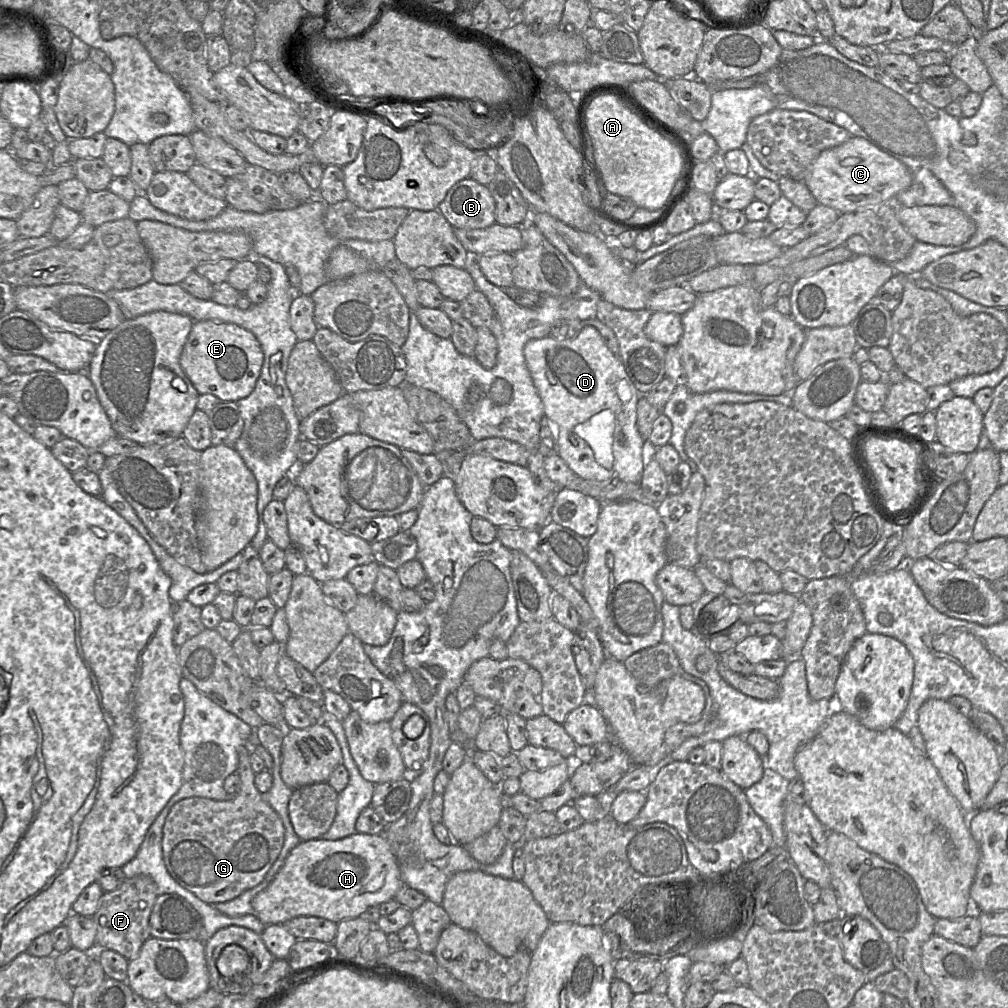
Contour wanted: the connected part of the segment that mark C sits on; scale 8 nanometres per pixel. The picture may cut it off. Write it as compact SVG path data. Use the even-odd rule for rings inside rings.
M853 136L838 146L822 151L805 172L803 182L819 204L832 207L842 214L892 203L898 193L911 185L912 175L898 159L868 140Z

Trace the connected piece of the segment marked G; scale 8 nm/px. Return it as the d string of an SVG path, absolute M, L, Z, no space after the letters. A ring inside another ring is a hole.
M250 746L240 748L237 770L237 774L240 777L240 787L234 796L224 801L202 797L190 797L181 799L171 808L163 826L162 852L164 863L168 872L173 877L173 879L183 888L194 893L199 899L209 904L230 901L242 894L244 891L260 884L266 873L278 858L284 844L285 828L283 822L279 815L274 811L274 809L262 799L261 793L255 786L255 773L253 772L250 764L250 752Z

